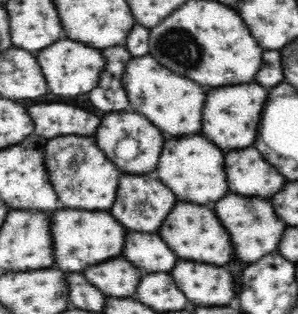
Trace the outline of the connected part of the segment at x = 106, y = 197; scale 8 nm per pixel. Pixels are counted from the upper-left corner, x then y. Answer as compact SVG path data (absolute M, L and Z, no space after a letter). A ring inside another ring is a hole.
M64 135L64 137L56 137L56 139L48 139L44 161L46 161L44 165L48 169L48 175L50 175L50 183L54 185L54 191L58 193L58 199L64 203L64 207L86 209L86 211L108 211L112 207L112 203L116 199L116 191L118 191L118 179L120 179L122 173L112 161L108 161L108 158L98 149L98 145L94 143L92 137ZM68 145L78 145L84 151L84 161L70 165L70 171L74 173L72 177L68 177L66 173L60 173L58 161L54 160L54 155Z

